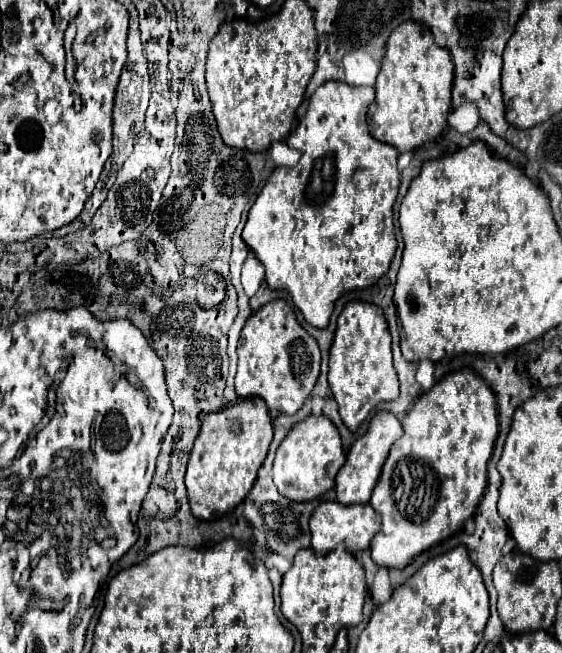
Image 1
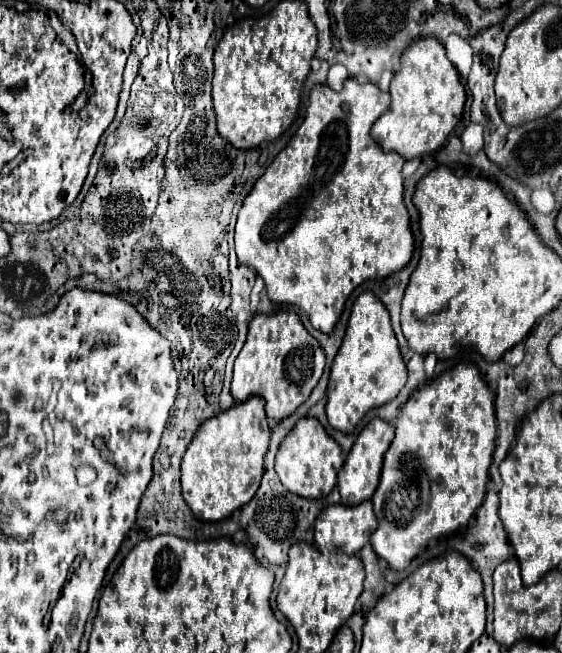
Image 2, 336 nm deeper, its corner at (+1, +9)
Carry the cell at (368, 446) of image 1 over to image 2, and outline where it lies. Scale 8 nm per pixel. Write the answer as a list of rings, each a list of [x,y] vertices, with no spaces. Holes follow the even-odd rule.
[[[373,419],[371,423],[367,423],[367,427],[359,433],[357,441],[353,443],[353,449],[349,451],[343,469],[339,471],[339,493],[341,493],[341,501],[345,505],[357,505],[361,501],[371,499],[373,491],[377,489],[379,483],[379,475],[381,475],[381,465],[383,465],[383,455],[389,449],[391,441],[395,437],[395,427],[389,425],[383,419]]]

